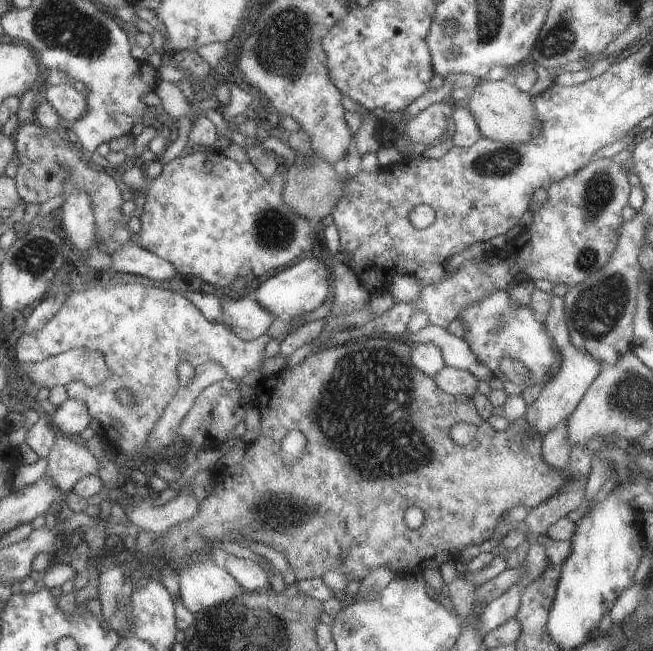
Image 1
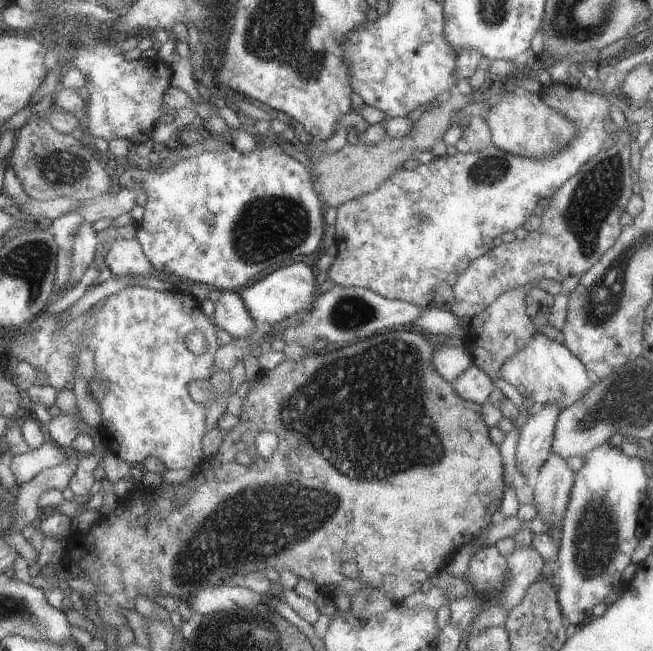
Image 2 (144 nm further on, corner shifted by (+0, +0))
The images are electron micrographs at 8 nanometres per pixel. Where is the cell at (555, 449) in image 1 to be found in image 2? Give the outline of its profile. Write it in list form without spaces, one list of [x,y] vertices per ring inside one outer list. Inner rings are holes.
[[[551,452],[539,468],[533,490],[533,504],[539,510],[539,518],[551,522],[553,526],[563,520],[573,480],[575,472],[569,470],[565,458]]]

